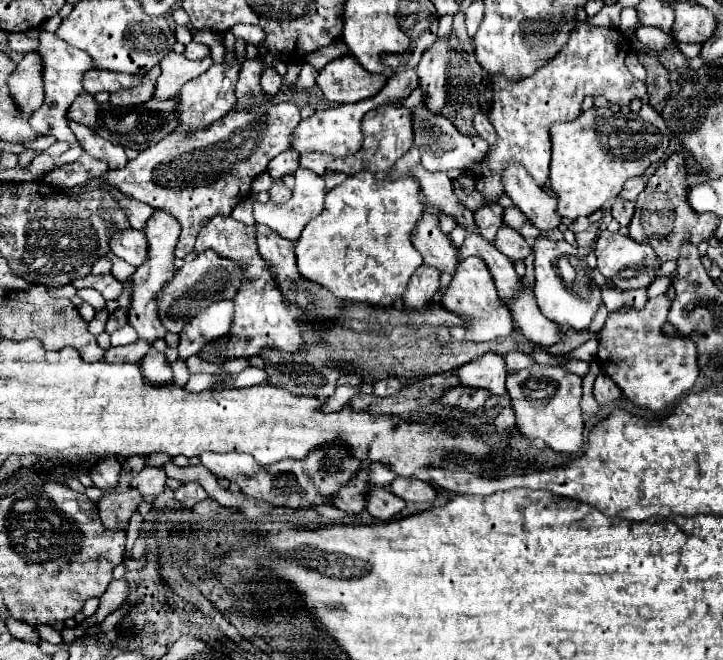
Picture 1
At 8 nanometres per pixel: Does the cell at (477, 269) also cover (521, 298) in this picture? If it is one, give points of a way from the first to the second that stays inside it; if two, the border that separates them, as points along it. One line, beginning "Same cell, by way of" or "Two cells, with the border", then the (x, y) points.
Two cells, with the border (459, 259), (463, 260), (467, 257), (479, 256), (485, 260), (495, 280), (499, 299), (511, 312), (514, 326)

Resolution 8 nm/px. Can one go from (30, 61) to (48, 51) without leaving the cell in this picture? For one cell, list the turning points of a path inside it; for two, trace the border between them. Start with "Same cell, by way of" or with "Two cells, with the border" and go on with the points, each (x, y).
Two cells, with the border (28, 119), (41, 107), (44, 101), (40, 57), (36, 52)

